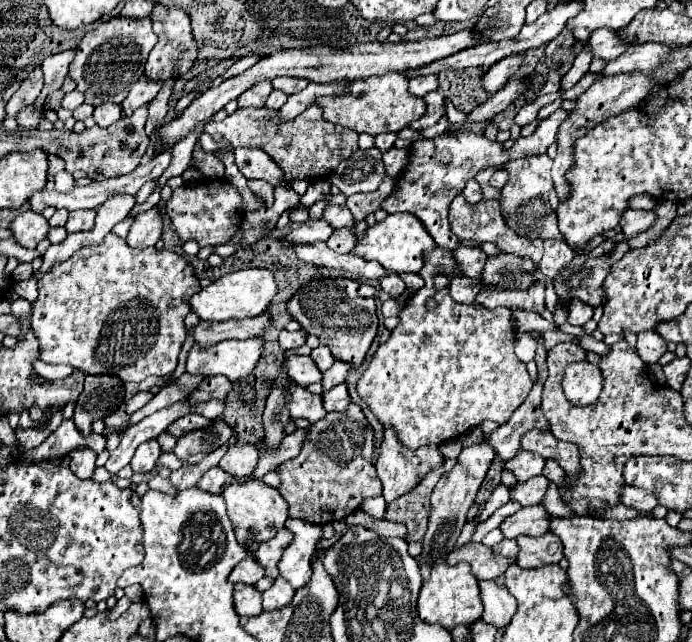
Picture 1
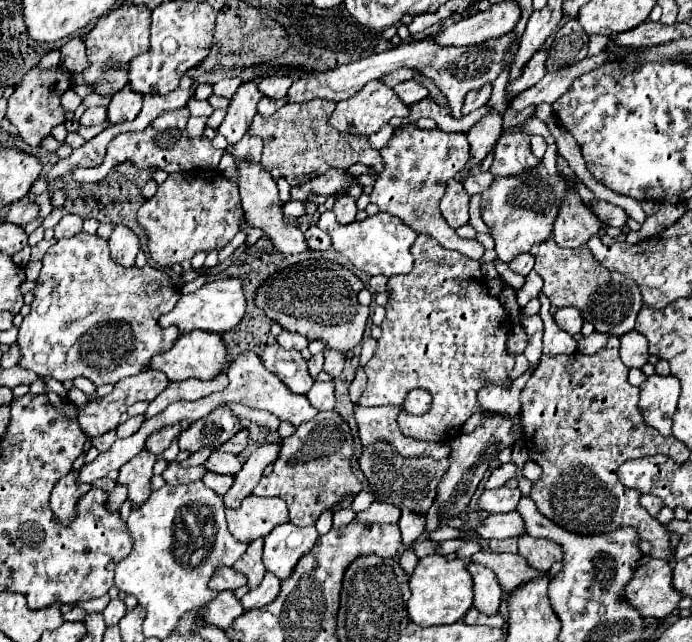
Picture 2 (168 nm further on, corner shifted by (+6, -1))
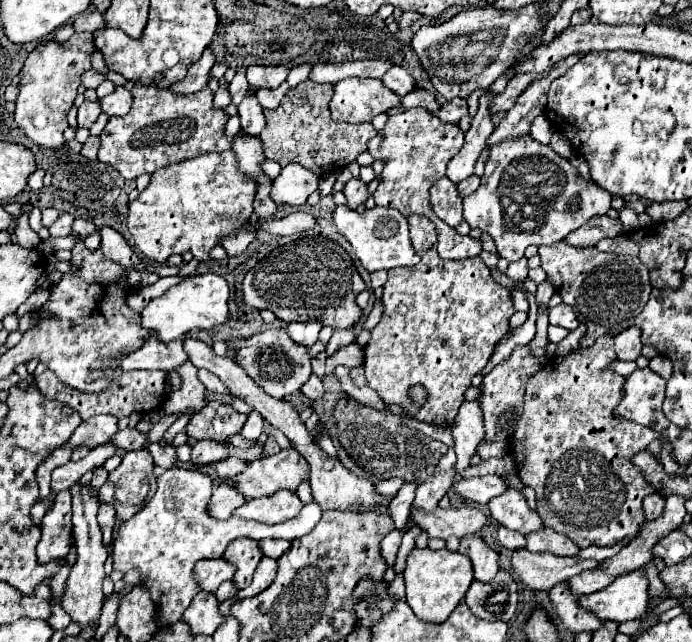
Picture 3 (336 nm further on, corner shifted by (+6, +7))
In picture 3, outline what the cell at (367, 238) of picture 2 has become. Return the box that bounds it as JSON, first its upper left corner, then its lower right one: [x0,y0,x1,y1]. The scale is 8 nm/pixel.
[334,205,420,271]

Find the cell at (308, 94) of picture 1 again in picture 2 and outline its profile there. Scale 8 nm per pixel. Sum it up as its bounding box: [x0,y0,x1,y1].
[288,31,516,119]

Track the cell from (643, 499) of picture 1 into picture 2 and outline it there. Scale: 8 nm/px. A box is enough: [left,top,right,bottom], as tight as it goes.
[640,495,664,517]

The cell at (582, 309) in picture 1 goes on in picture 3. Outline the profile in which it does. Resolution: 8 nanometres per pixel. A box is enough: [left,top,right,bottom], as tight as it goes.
[550,303,578,331]

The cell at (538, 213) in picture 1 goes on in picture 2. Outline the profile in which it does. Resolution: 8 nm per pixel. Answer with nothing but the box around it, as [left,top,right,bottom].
[490,131,540,173]

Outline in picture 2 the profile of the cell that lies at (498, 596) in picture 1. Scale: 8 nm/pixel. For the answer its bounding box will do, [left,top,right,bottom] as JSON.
[466,563,502,613]

